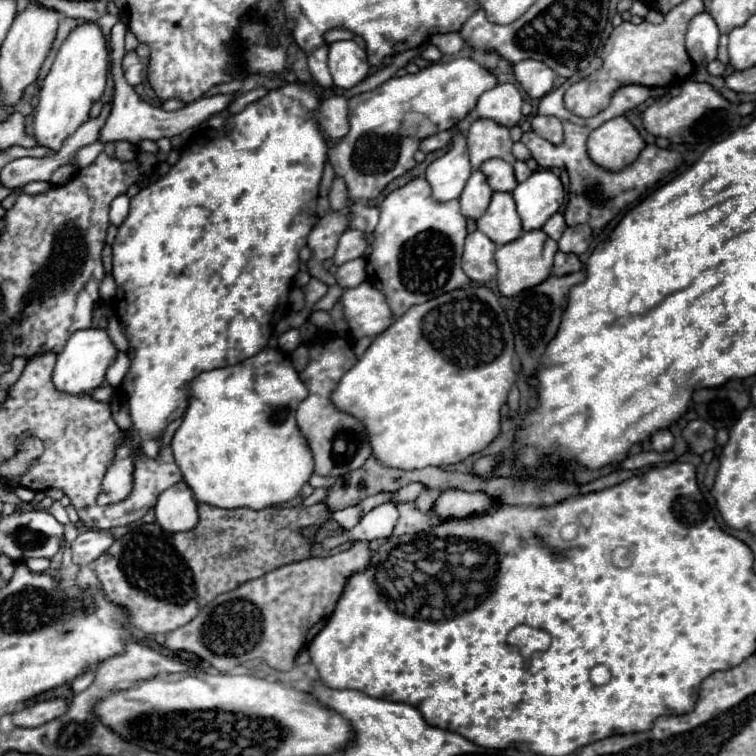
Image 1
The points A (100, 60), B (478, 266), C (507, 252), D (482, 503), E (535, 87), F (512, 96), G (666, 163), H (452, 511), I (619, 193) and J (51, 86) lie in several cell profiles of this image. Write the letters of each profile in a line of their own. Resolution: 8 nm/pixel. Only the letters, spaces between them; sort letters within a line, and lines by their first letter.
A J
B
C
D H
E
F
G I

